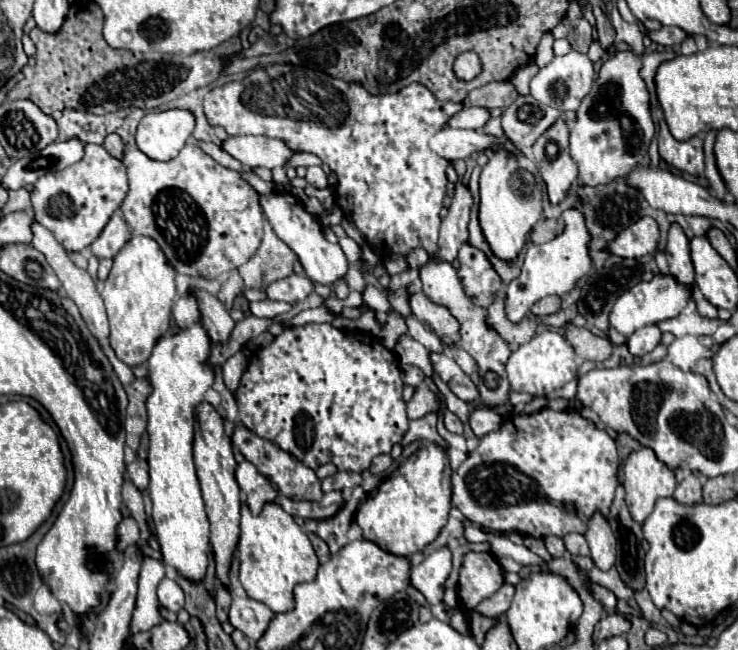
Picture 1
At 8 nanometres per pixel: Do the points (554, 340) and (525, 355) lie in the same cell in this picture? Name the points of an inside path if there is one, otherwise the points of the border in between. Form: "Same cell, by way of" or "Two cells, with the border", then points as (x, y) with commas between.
Same cell, by way of (547, 337)

